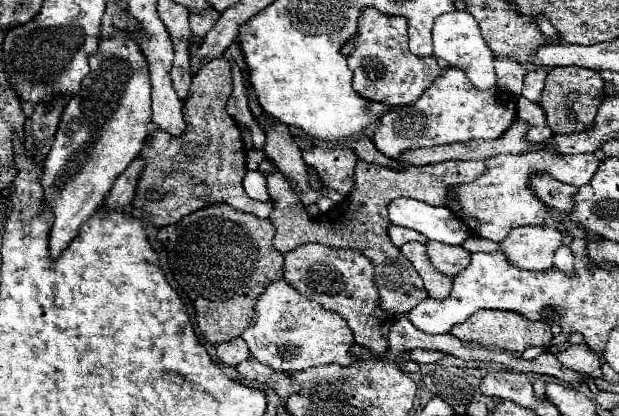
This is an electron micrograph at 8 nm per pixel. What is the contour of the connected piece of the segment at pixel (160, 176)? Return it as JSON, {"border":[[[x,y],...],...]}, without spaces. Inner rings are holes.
{"border":[[[224,57],[204,63],[198,73],[192,75],[188,99],[182,103],[186,131],[174,137],[168,131],[156,129],[144,143],[140,151],[144,169],[138,179],[132,209],[154,227],[174,225],[182,217],[216,203],[226,203],[238,211],[256,215],[258,219],[270,217],[272,203],[250,199],[242,187],[242,171],[246,173],[246,151],[240,127],[236,127],[236,121],[226,111],[230,93],[230,63]]]}

